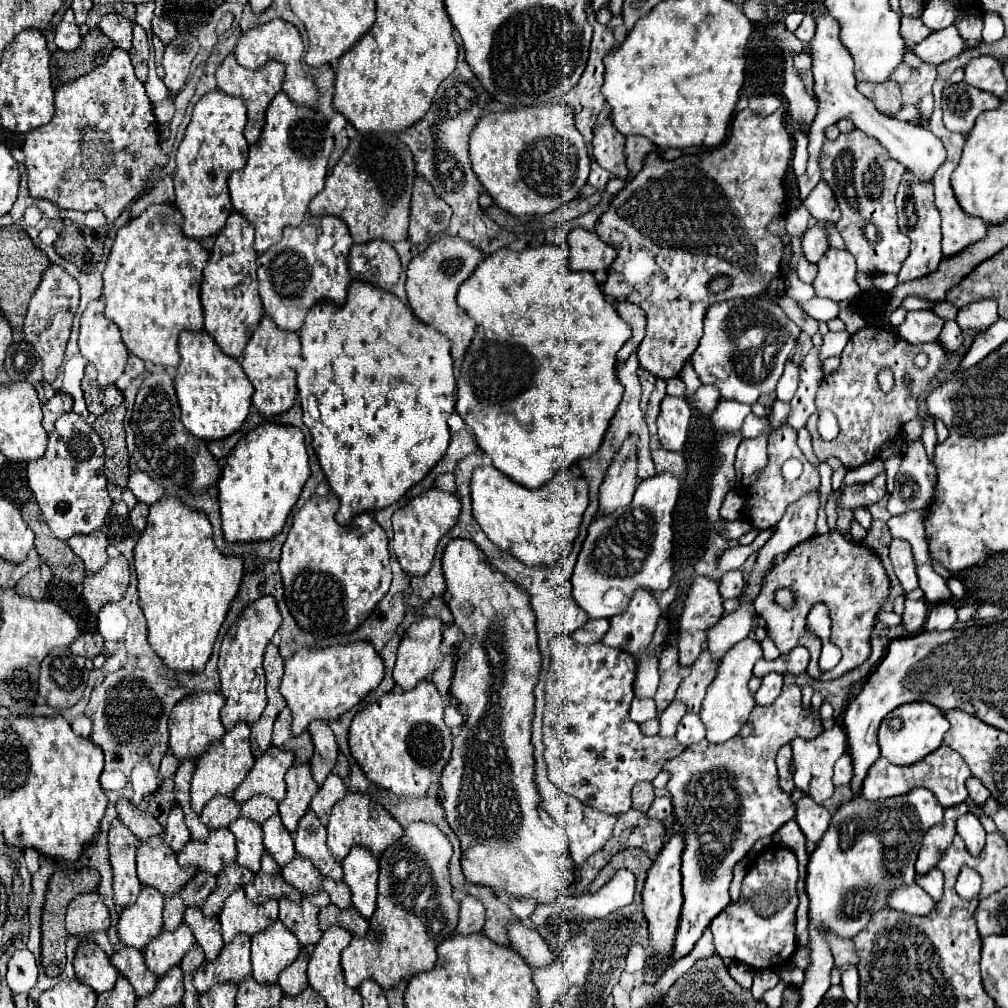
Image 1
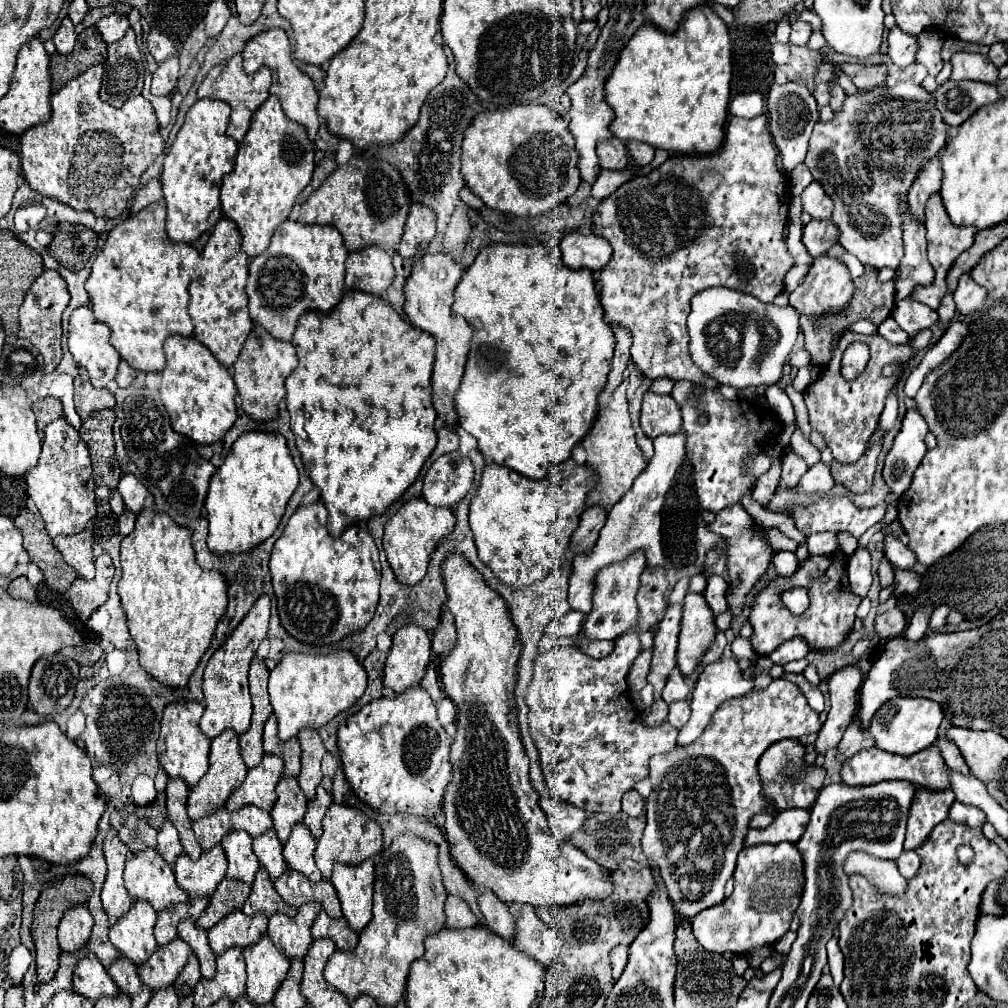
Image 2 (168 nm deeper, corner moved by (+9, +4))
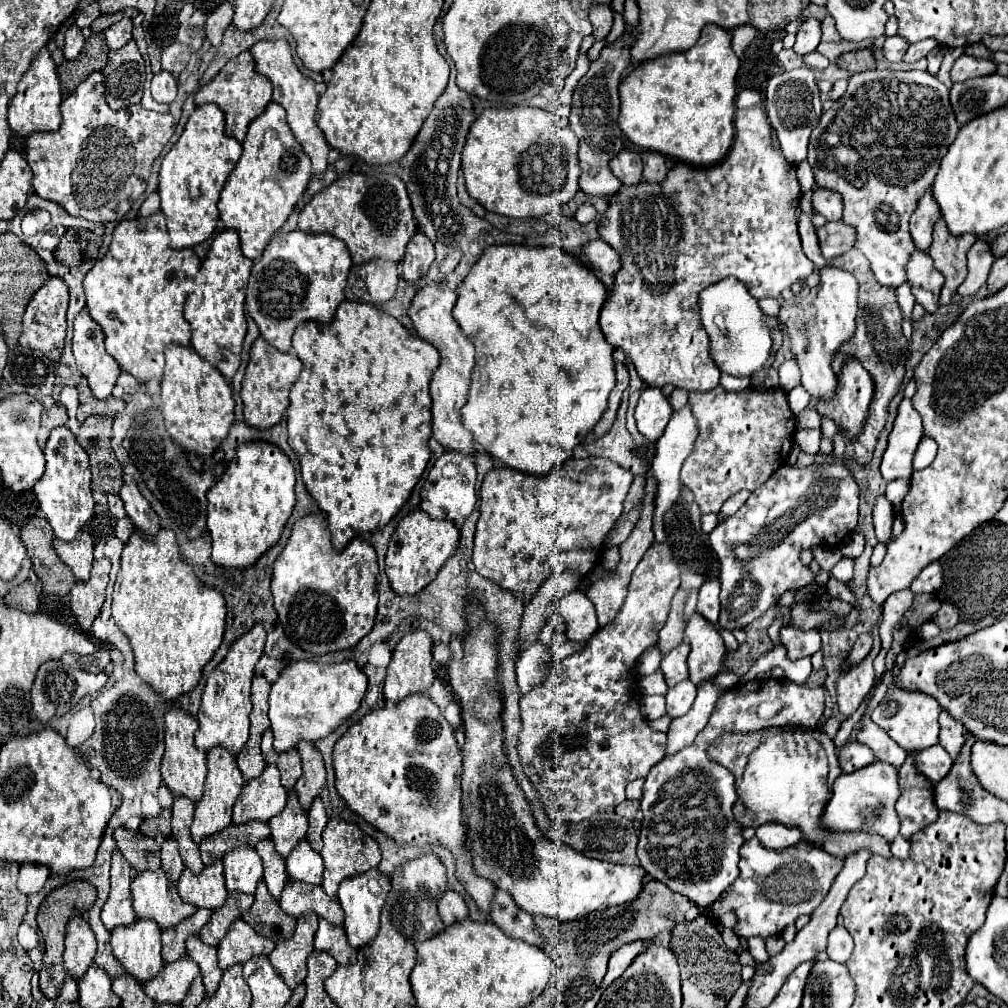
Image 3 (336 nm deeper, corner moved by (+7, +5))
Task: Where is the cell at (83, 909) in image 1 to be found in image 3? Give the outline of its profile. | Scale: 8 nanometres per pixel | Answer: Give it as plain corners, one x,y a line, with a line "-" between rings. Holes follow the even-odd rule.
74,918
66,926
66,950
64,950
64,968
66,972
80,980
88,966
94,962
96,938
84,918

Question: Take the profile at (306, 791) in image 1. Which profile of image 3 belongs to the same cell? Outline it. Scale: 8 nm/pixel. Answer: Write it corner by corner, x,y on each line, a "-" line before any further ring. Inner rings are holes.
296,794
288,796
286,808
280,814
272,816
268,824
270,824
270,840
274,842
274,848
282,858
286,858
298,846
298,842
306,838
306,830
308,830
308,818
300,808

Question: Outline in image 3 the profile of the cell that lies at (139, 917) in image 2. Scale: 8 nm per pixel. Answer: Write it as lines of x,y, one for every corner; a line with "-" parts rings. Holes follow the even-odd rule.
136,920
134,926
112,932
112,954
140,984
146,984
164,968
160,950
160,930
154,922

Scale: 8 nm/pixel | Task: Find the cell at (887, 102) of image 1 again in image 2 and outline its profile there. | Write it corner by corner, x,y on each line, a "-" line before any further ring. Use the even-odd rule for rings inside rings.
844,63
842,71
852,77
854,85
860,91
872,91
876,87
886,85
886,65
864,67
864,65
858,65
858,63

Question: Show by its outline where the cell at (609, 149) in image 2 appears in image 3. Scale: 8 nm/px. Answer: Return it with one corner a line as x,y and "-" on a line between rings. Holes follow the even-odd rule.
622,150
622,154
610,162
610,168
624,186
636,186
642,182
642,158
634,150

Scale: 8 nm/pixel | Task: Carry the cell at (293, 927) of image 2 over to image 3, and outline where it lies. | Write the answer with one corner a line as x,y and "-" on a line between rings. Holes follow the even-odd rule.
304,914
296,922
296,930
292,938
282,938
276,944
274,952
268,956
274,970
278,970
280,978
294,990
306,976
306,958
314,952
314,934
318,928
316,914

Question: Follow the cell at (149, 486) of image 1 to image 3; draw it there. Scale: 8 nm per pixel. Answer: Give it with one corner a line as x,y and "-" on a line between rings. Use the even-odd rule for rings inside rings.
126,482
122,488
120,488
120,494
118,494
124,502
124,508
126,508
126,514
128,518
132,520
132,524
142,530
144,534
158,534
160,530
160,520
158,520
158,514
150,508
148,500
140,494
140,490
136,488
134,482

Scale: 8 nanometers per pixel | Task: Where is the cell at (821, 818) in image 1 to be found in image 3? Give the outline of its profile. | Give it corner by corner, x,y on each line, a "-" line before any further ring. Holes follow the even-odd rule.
764,824
756,830
756,838
768,850
784,850
800,842
802,834
798,828
786,828
782,824

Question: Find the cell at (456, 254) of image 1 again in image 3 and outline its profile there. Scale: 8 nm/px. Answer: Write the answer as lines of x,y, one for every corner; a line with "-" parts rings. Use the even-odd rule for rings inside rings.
430,284
422,288
408,314
414,322
416,334
438,348
440,352
440,366
436,368
432,382
430,382
430,394
432,394
432,438
442,444
446,452
462,452
462,454
474,454
474,438
464,428
460,418
460,408
468,400
468,388
470,388
470,376
474,366
474,346
470,338
466,338
458,326
458,322
452,316
452,306
456,304
456,290
442,284

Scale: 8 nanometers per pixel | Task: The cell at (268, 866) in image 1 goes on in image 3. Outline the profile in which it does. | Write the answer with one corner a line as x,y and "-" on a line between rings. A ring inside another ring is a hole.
264,882
258,884
258,890
254,894
254,904
242,916
242,920
248,922
258,934
268,936
274,942
278,942
280,938
290,938
294,934
294,926
296,926
296,920
282,912
282,908
270,896

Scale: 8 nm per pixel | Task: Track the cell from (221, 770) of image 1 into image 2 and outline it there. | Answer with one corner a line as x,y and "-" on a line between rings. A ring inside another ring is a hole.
224,729
218,737
212,739
212,751
210,751
210,767
206,771
206,775
190,789
188,795
188,815
190,819
200,819
204,815
208,815
208,811
214,811
216,807
222,807
226,803
226,799
232,795
232,791
244,781
246,777
246,765
242,761
240,755
240,747
238,747
238,735
232,729

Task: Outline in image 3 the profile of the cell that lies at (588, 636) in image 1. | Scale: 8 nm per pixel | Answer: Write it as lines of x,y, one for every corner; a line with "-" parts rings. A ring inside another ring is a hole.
554,614
546,620
546,626
542,628
538,642
544,646
560,646
566,642
566,624
562,622
560,614

